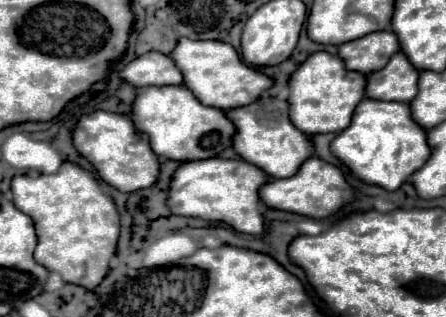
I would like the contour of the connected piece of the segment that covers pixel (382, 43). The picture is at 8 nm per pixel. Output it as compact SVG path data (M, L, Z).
M383 30L339 46L339 56L343 56L347 68L371 74L381 70L389 62L389 58L399 50L401 46L397 34L391 30Z

